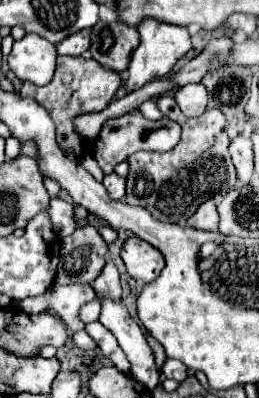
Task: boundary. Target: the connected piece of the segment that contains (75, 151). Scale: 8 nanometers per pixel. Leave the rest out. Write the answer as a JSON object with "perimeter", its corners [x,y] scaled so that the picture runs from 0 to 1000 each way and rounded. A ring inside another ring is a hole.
{"perimeter":[[[317,138],[309,143],[224,143],[208,198],[170,219],[93,209],[77,224],[77,239],[131,249],[201,289],[201,299],[216,309],[224,369],[255,384],[255,394],[309,410],[324,394],[317,384],[332,379],[332,354],[293,334],[286,294],[355,284],[355,279],[394,279],[440,249],[463,214],[471,214],[463,188],[448,178],[386,168],[386,158],[371,158],[355,143],[317,143]]]}

